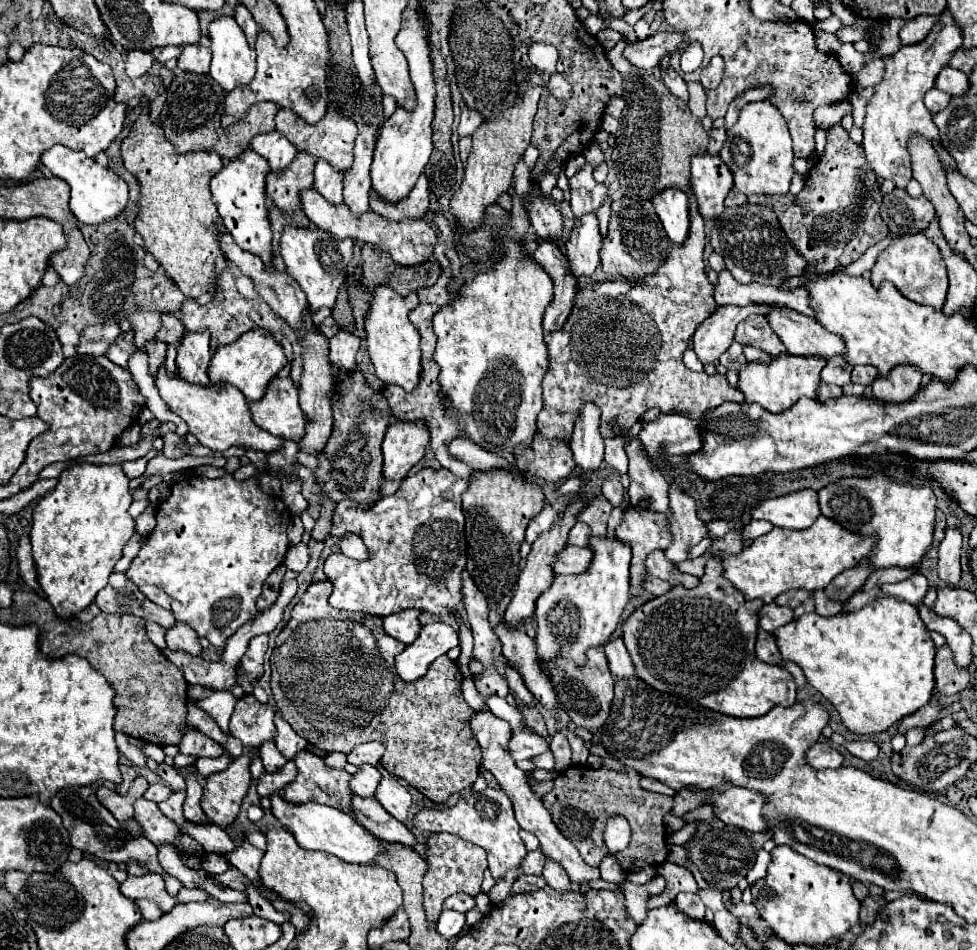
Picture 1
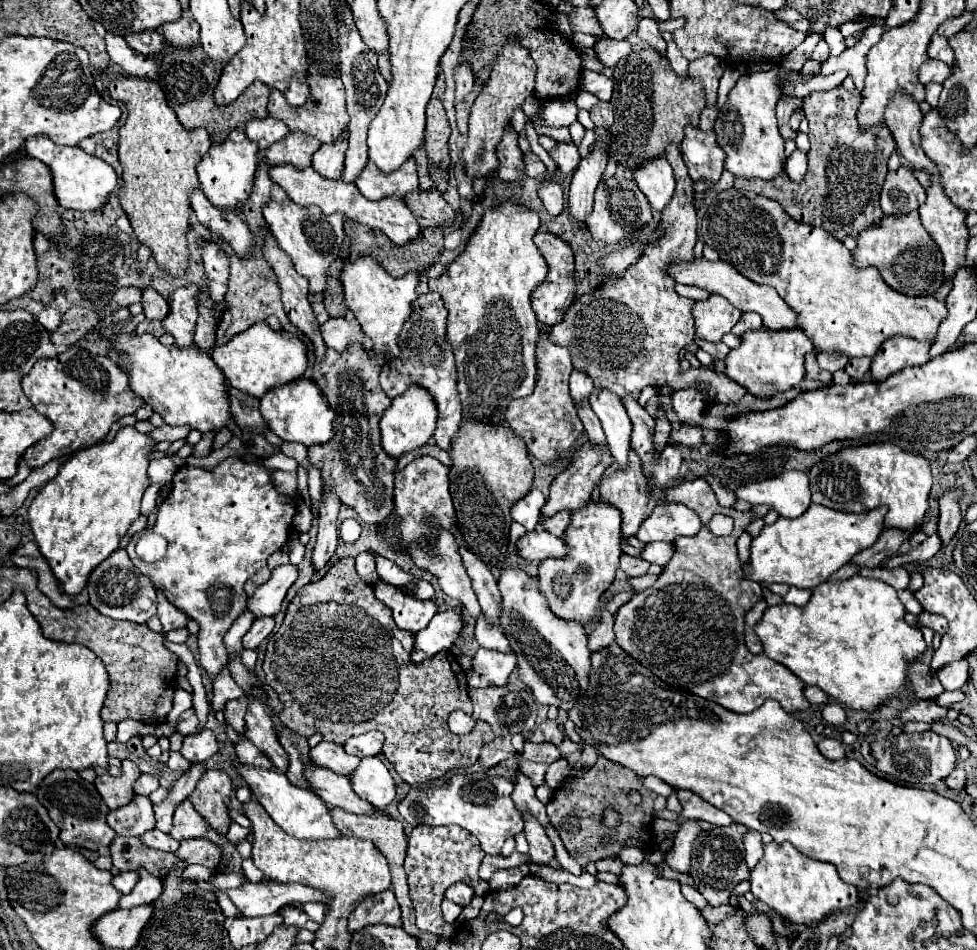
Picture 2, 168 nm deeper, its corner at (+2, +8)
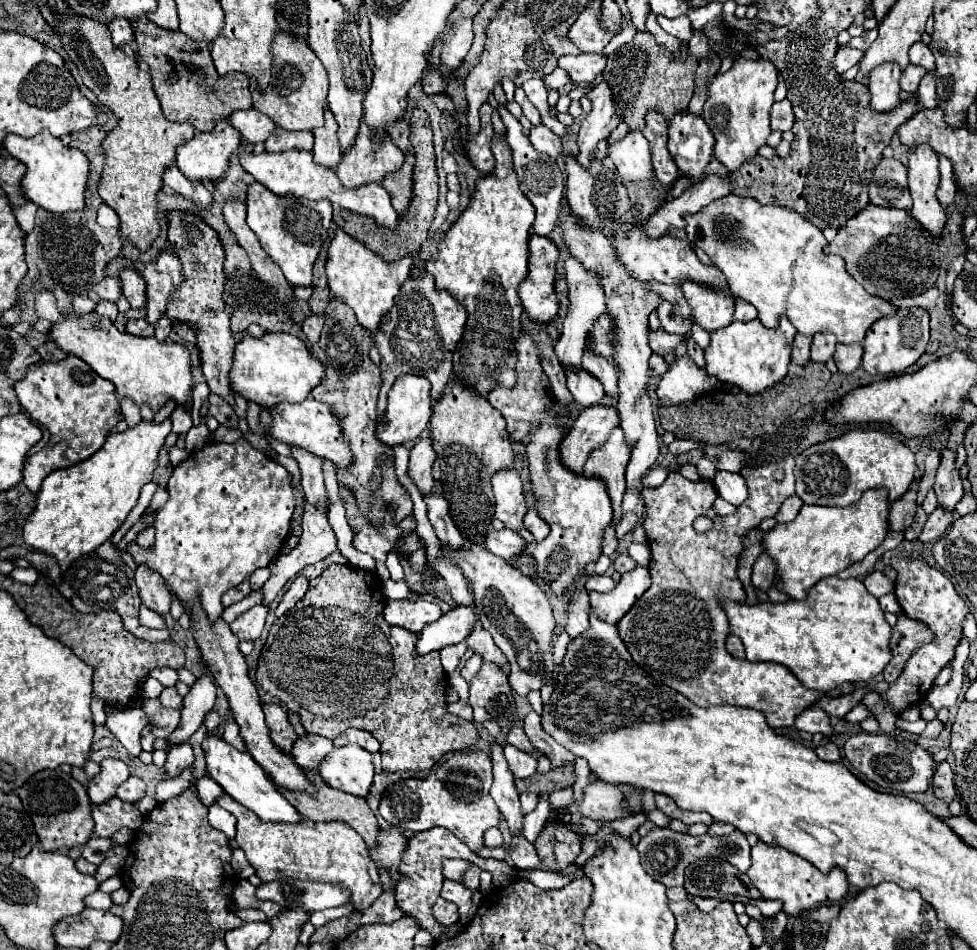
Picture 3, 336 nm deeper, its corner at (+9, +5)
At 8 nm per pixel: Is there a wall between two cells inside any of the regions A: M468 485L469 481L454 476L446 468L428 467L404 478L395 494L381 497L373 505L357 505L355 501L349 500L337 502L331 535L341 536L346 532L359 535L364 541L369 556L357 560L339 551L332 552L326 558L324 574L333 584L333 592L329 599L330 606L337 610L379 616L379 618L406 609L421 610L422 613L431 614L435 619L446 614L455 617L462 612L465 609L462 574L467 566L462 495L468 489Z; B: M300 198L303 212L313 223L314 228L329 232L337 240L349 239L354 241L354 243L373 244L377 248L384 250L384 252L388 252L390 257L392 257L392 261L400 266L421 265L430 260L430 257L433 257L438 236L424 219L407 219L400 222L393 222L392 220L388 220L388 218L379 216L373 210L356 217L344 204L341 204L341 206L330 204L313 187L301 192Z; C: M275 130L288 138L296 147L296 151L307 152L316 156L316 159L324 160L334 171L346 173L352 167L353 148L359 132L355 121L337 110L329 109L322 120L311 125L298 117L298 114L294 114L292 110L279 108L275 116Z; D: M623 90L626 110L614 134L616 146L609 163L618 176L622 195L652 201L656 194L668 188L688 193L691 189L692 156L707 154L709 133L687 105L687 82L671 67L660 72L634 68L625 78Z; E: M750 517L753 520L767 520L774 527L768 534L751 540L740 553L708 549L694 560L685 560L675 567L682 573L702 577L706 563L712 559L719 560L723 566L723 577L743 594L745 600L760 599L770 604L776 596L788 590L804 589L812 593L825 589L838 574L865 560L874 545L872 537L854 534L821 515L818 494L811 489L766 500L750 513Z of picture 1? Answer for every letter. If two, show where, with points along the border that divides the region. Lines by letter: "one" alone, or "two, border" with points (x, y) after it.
A: one
B: one
C: one
D: two, border (660, 72), (662, 83), (686, 103)
E: two, border (820, 514), (804, 529), (774, 526)

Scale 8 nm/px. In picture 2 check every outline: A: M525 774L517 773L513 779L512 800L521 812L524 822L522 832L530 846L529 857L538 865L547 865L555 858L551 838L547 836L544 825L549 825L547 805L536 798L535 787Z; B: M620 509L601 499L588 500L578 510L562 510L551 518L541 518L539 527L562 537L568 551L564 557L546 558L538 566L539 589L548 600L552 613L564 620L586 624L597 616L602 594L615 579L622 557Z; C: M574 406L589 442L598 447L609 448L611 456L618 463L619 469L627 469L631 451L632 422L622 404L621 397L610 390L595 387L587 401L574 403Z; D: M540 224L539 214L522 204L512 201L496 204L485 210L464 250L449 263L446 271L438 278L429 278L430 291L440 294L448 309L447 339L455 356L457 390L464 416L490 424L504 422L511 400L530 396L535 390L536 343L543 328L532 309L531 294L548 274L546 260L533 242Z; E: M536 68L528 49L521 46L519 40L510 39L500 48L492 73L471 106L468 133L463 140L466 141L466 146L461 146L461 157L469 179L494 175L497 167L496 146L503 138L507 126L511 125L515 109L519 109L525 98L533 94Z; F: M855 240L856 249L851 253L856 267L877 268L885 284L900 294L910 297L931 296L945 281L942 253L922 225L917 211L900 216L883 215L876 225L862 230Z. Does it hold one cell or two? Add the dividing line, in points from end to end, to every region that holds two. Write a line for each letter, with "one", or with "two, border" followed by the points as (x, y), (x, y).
A: two, border (521, 813), (530, 813), (543, 826)
B: two, border (571, 511), (569, 521), (562, 536)
C: two, border (587, 400), (588, 405), (599, 420), (607, 446)
D: one
E: one
F: one

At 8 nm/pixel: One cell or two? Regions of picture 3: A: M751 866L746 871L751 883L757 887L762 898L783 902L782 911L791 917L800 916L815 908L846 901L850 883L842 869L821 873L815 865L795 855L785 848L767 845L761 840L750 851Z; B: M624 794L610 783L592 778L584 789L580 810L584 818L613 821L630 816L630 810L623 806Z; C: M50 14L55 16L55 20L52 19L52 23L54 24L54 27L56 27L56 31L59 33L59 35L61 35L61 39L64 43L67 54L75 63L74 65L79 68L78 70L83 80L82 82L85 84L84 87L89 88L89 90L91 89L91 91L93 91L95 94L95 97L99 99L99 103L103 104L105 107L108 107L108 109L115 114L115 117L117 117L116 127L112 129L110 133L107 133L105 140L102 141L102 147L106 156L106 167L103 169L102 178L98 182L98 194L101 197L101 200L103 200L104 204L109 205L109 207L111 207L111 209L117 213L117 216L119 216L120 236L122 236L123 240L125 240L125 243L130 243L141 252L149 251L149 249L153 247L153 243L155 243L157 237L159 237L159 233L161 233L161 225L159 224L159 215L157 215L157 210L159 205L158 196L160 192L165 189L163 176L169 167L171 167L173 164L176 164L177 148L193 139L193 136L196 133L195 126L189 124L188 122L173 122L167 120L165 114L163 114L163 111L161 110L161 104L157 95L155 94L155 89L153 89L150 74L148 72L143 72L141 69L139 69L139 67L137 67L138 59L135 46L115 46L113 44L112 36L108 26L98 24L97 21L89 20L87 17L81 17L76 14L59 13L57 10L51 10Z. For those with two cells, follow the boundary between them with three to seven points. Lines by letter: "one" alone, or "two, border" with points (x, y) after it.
A: one
B: one
C: one

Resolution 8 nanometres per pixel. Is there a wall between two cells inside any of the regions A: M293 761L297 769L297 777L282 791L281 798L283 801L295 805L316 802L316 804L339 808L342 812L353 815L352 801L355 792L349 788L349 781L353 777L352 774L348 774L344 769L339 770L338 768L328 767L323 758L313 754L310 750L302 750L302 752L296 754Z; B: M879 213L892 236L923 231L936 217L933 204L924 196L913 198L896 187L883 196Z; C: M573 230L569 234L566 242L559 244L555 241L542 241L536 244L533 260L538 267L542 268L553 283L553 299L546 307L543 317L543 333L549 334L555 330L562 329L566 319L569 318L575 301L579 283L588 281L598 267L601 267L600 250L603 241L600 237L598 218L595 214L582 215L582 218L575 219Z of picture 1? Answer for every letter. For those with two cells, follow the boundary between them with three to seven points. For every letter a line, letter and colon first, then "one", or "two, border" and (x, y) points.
A: one
B: one
C: two, border (562, 244), (561, 247), (571, 274), (579, 282)

